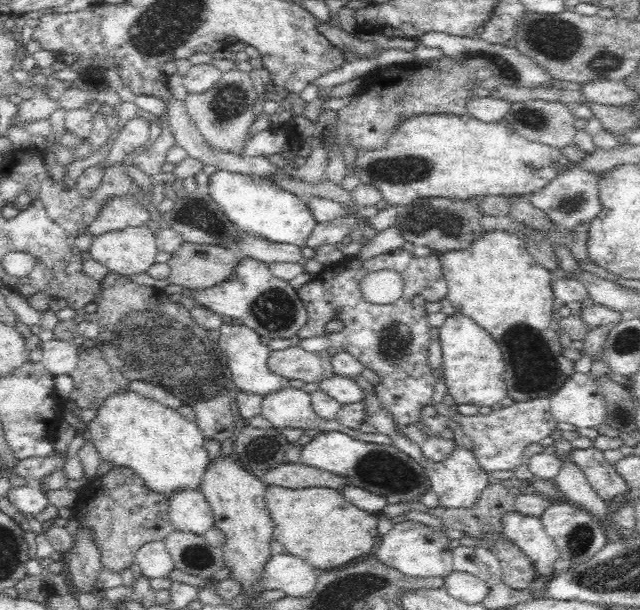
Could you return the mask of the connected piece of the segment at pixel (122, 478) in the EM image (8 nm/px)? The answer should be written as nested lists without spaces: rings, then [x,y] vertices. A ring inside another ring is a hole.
[[[113,467],[103,477],[95,477],[90,486],[81,495],[73,507],[73,519],[79,522],[79,527],[87,526],[93,530],[95,541],[100,551],[102,567],[113,572],[121,572],[134,562],[136,551],[146,543],[164,541],[175,531],[169,514],[170,499],[163,495],[152,493],[145,483],[131,470],[125,467]]]

